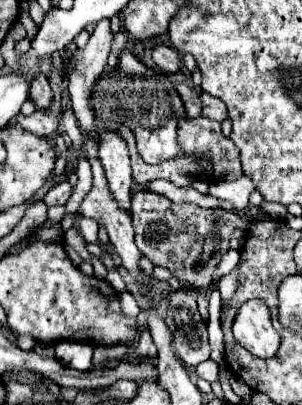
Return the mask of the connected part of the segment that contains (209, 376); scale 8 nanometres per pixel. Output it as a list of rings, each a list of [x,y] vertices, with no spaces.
[[[209,359],[209,361],[199,363],[195,369],[197,369],[197,375],[199,375],[201,379],[207,379],[209,383],[217,381],[217,375],[219,375],[219,365],[217,365],[217,363],[213,363],[211,359]]]

